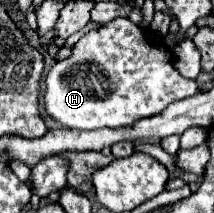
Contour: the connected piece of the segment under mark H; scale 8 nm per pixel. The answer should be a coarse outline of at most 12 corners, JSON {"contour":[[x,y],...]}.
{"contour":[[128,18],[46,76],[66,128],[126,128],[198,92]]}

